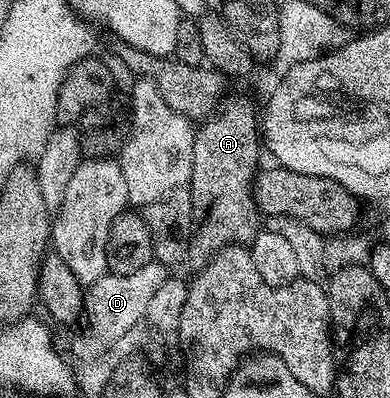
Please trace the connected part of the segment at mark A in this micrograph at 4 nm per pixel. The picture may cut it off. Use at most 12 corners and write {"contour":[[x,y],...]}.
{"contour":[[248,97],[194,134],[196,188],[212,198],[188,264],[260,231],[260,124]]}

